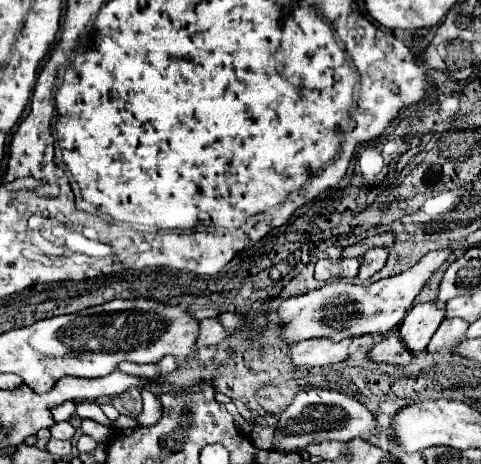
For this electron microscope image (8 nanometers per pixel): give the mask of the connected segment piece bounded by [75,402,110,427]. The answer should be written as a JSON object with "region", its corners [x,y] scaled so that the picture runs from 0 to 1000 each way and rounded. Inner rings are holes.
{"region":[[[200,866],[162,869],[156,888],[168,903],[189,903],[229,920],[229,905],[222,905],[222,897],[210,888],[210,879],[206,879],[206,871]]]}

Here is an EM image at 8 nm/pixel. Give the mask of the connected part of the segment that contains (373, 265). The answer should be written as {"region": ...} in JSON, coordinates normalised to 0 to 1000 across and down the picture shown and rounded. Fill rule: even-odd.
{"region":[[[771,534],[771,539],[763,539],[759,552],[755,552],[755,565],[746,573],[742,599],[746,603],[771,599],[780,586],[788,586],[796,578],[800,560],[805,560],[805,539],[800,534]]]}

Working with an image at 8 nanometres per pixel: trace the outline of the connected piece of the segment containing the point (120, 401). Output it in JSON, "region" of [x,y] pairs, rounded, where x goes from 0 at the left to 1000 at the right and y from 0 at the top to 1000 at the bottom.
{"region":[[[285,841],[256,845],[239,858],[231,858],[231,871],[247,884],[247,892],[285,897],[293,888],[293,845],[285,845]]]}

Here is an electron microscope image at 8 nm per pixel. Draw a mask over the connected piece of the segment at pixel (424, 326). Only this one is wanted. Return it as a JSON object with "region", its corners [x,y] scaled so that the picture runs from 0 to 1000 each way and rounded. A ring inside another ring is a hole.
{"region":[[[913,647],[863,655],[830,703],[834,728],[842,733],[846,750],[867,763],[884,754],[884,746],[892,741],[892,733],[900,728],[921,690],[925,690],[925,659]]]}

